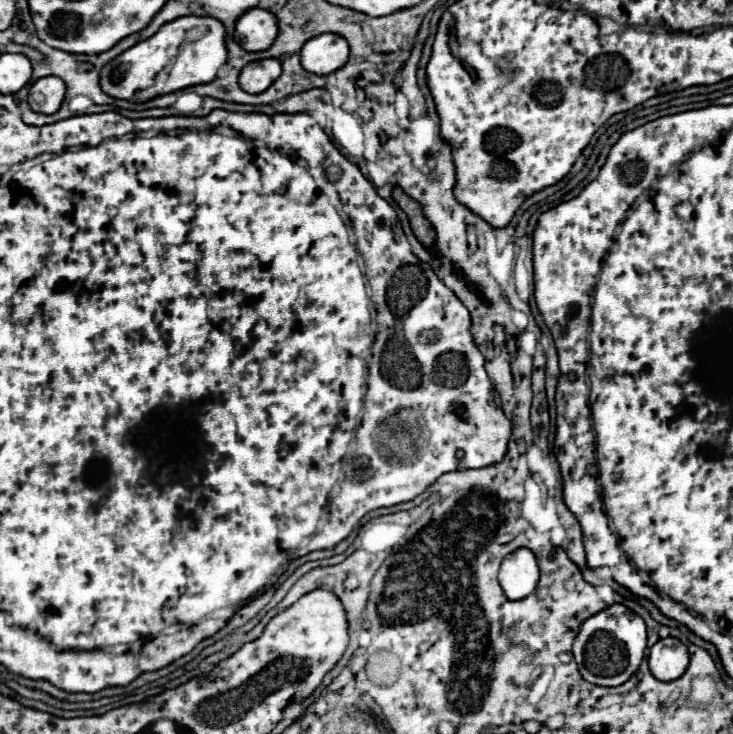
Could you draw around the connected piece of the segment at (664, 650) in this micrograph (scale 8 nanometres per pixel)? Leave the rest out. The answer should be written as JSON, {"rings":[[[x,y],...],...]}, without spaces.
{"rings":[[[659,639],[649,651],[649,669],[659,681],[673,681],[679,679],[689,665],[689,651],[687,647],[675,639]]]}

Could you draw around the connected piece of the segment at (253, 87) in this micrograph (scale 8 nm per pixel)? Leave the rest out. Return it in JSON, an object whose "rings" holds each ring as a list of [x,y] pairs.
{"rings":[[[279,59],[253,61],[243,67],[243,71],[239,75],[239,83],[241,83],[241,89],[247,93],[263,93],[279,79],[281,73],[283,73],[283,69],[281,69]]]}

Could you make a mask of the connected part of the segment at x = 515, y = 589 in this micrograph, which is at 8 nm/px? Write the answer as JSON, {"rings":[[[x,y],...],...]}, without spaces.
{"rings":[[[529,549],[509,553],[499,569],[499,585],[509,601],[519,601],[531,595],[539,581],[537,559]]]}

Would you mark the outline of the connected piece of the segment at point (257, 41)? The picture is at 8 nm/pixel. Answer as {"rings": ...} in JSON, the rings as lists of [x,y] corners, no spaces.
{"rings":[[[249,9],[235,27],[235,39],[245,51],[265,51],[279,33],[277,17],[267,9]]]}

